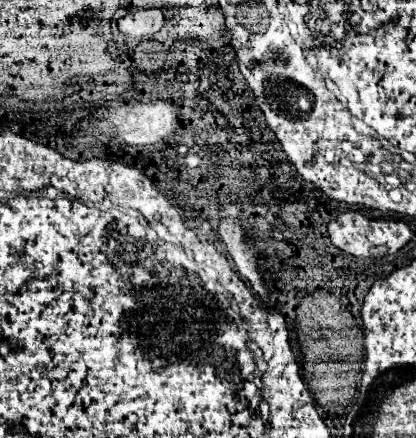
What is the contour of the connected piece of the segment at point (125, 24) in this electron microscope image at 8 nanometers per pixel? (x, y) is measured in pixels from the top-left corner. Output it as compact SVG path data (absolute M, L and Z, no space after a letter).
M140 9L118 19L118 29L130 37L152 37L164 25L160 9Z

